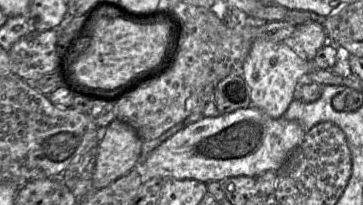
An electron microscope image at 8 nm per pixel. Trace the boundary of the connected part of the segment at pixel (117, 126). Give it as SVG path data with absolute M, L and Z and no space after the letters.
M115 119L106 128L99 130L99 144L92 177L94 189L101 189L134 169L141 155L142 139L128 123Z

